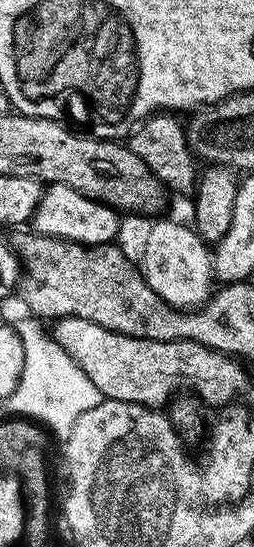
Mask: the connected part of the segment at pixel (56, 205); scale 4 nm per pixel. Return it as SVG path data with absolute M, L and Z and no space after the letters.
M49 183L41 190L41 198L31 218L32 232L44 237L69 241L72 245L100 247L112 245L121 233L122 214L103 201L86 197L63 183Z

